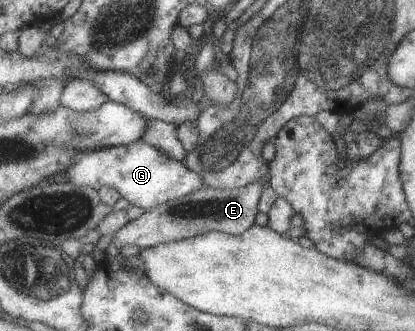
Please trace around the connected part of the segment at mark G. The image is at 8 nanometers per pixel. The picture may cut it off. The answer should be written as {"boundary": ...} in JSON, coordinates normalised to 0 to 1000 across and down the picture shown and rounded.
{"boundary":[[[349,423],[193,459],[169,517],[149,529],[159,529],[164,550],[183,562],[229,568],[236,577],[253,562],[275,565],[316,616],[354,637],[376,634],[407,610],[504,565],[489,532],[460,517],[446,486],[414,477]]]}

